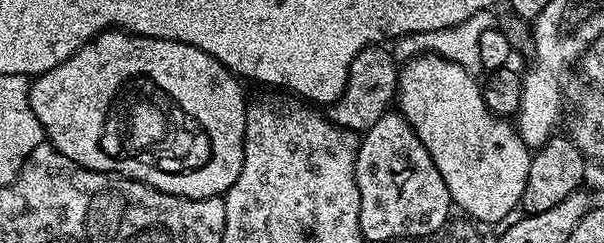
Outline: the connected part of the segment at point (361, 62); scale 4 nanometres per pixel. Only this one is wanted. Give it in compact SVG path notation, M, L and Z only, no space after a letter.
M377 43L367 45L362 51L358 51L354 63L350 63L348 85L340 98L333 101L330 106L332 124L339 125L341 129L363 131L378 123L378 119L382 119L382 115L389 112L398 84L398 62L393 57L391 48L383 49L384 47L383 44Z

